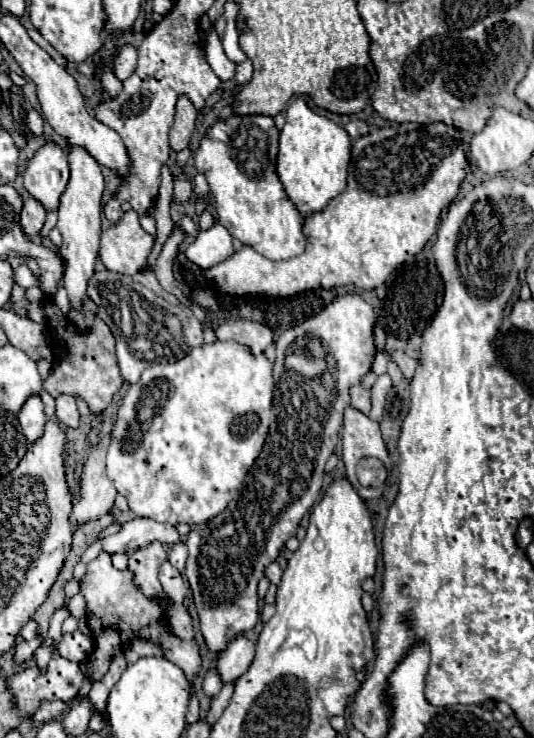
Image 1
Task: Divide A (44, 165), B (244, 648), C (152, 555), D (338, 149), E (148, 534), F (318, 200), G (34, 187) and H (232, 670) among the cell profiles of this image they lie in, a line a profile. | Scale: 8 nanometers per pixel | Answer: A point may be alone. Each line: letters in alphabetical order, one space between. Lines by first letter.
A G
B H
C
D F
E

